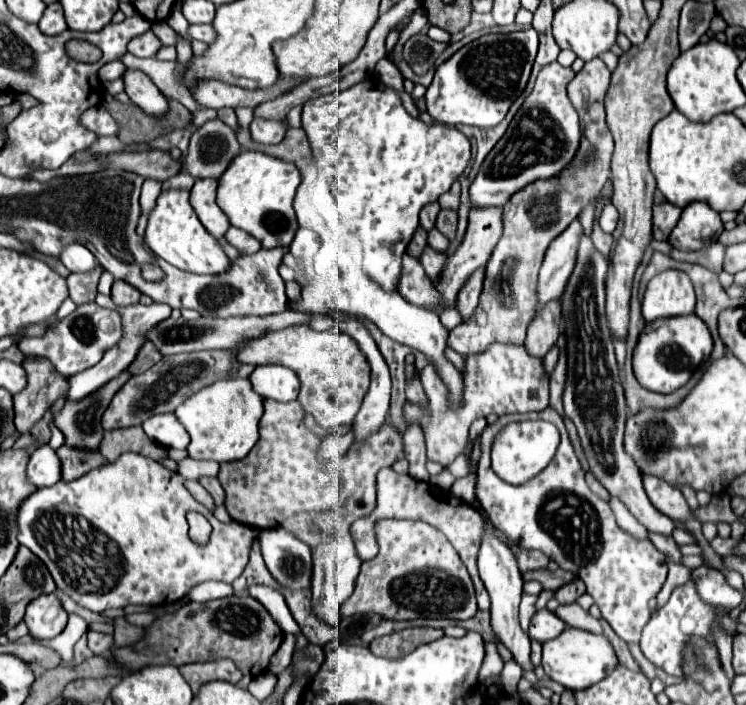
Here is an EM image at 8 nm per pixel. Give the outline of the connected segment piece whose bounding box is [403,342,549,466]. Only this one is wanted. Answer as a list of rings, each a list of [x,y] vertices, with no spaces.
[[[495,342],[493,346],[489,346],[479,354],[467,354],[461,376],[463,376],[463,398],[457,408],[451,406],[449,388],[445,386],[433,364],[427,364],[421,370],[421,382],[427,396],[429,412],[425,412],[419,404],[413,402],[403,404],[407,426],[419,424],[423,430],[427,460],[431,462],[449,466],[465,450],[469,426],[477,418],[487,418],[491,414],[501,416],[501,414],[515,414],[515,412],[521,414],[537,412],[549,406],[549,374],[543,368],[543,358],[531,356],[523,344]]]

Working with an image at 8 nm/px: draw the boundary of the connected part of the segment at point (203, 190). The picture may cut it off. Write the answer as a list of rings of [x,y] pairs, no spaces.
[[[203,178],[203,180],[197,180],[195,186],[191,188],[189,202],[191,202],[197,218],[201,220],[201,224],[215,238],[223,238],[231,224],[229,224],[229,218],[223,214],[223,210],[217,206],[215,194],[217,194],[217,180]]]

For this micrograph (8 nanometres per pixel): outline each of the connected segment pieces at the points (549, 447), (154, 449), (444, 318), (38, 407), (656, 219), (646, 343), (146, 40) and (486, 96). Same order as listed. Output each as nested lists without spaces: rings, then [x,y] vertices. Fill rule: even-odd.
[[[535,420],[535,422],[513,422],[499,430],[491,446],[491,466],[493,470],[509,484],[521,484],[539,474],[553,458],[559,442],[559,432],[553,424]]]
[[[131,426],[125,430],[109,430],[103,436],[103,442],[99,446],[99,452],[115,462],[125,452],[137,452],[143,456],[149,456],[153,460],[167,458],[167,448],[153,444],[141,426]]]
[[[453,306],[453,308],[449,308],[447,312],[441,312],[441,322],[443,322],[443,326],[445,328],[449,328],[449,330],[453,330],[455,326],[459,326],[461,324],[461,314],[459,314],[459,310],[457,310],[457,306]]]
[[[27,360],[23,364],[27,372],[27,388],[13,396],[13,408],[15,408],[15,426],[21,434],[29,432],[31,426],[43,418],[43,414],[57,402],[59,396],[65,396],[69,390],[69,376],[57,374],[53,370],[53,364],[49,360]]]
[[[669,202],[653,206],[653,238],[667,240],[671,230],[675,228],[679,216],[681,216],[681,208],[677,208]]]
[[[689,314],[681,318],[661,318],[657,322],[645,324],[645,328],[641,330],[637,346],[633,350],[633,372],[637,382],[641,382],[641,386],[645,386],[647,390],[669,394],[687,384],[693,370],[697,370],[701,362],[709,360],[711,350],[711,332],[699,316]]]
[[[147,30],[147,32],[141,34],[141,36],[135,36],[135,38],[129,42],[129,46],[127,46],[127,50],[129,50],[131,54],[139,56],[139,58],[153,58],[159,48],[161,48],[161,42],[159,42],[159,38],[153,34],[153,30]]]
[[[533,28],[511,34],[487,34],[457,50],[443,62],[427,88],[427,110],[435,120],[447,124],[471,124],[479,128],[497,126],[513,100],[523,92],[537,54],[537,32]]]

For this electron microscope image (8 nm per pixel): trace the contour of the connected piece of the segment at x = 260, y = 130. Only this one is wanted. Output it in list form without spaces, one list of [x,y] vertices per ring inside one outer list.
[[[255,118],[251,122],[251,136],[259,144],[279,144],[287,132],[287,126],[277,120]]]

